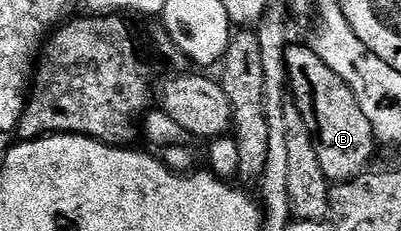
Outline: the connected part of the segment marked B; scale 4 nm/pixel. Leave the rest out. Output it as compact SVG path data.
M289 44L285 52L288 89L297 94L309 94L313 109L311 125L317 139L319 164L330 183L350 182L370 169L375 135L370 120L363 114L351 88L315 54L309 44Z

